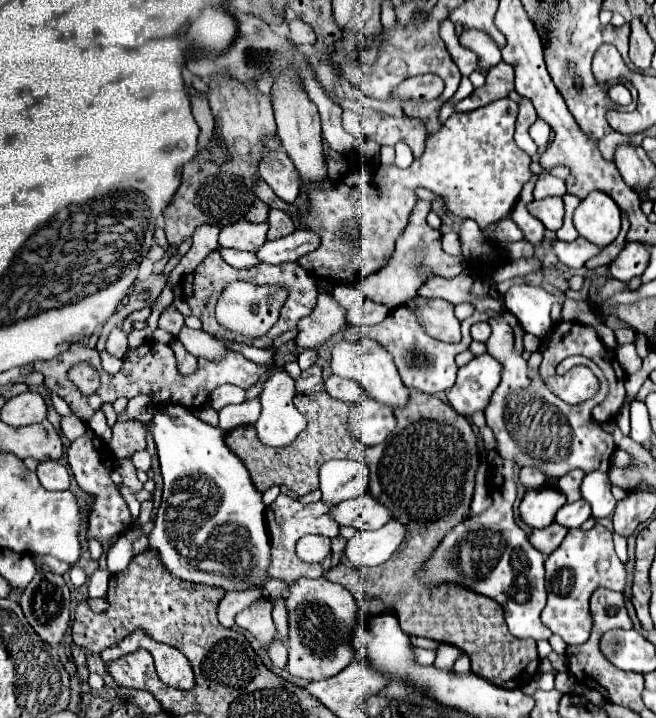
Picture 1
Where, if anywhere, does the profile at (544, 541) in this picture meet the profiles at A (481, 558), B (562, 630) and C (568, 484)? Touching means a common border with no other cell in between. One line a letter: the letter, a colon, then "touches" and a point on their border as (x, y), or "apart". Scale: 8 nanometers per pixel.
A: touches (535, 547)
B: touches (559, 544)
C: apart

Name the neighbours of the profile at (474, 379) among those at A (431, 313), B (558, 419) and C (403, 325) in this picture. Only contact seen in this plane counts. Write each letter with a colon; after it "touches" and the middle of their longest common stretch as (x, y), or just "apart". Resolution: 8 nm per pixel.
A: apart
B: touches (499, 375)
C: touches (454, 383)

